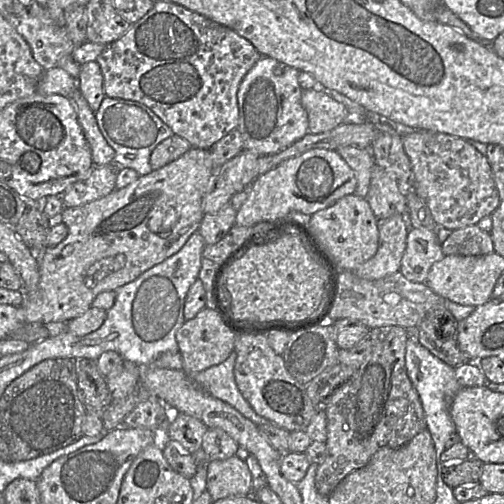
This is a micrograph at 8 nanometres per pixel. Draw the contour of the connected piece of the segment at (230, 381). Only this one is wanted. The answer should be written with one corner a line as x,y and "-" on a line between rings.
233,351
222,363
188,376
202,390
231,405
255,425
273,424
259,416
239,391
234,377
235,359

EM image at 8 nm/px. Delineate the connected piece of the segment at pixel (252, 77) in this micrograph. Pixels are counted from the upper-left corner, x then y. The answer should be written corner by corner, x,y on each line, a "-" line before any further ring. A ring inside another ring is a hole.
261,57
245,75
237,92
239,106
238,131
243,139
243,149
258,155
273,155
308,134
308,116
301,104
302,89
298,83
299,70
270,57

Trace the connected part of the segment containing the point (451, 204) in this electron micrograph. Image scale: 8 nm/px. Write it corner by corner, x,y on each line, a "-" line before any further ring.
402,129
403,147
413,171
412,190
427,204
437,227
458,230
476,225
499,206
499,193
485,155
460,137

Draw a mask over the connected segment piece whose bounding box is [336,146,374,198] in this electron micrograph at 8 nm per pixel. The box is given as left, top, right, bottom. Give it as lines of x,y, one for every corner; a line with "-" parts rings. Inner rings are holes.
351,146
341,147
336,151
355,173
357,179
355,195
366,198
374,167
371,152
368,149

